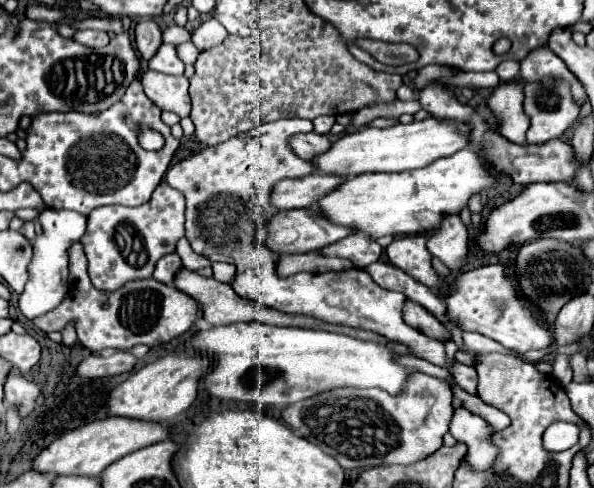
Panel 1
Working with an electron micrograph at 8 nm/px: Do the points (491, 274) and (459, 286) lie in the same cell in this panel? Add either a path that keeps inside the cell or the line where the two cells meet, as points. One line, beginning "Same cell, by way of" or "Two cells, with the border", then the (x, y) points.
Same cell, by way of (475, 273)

